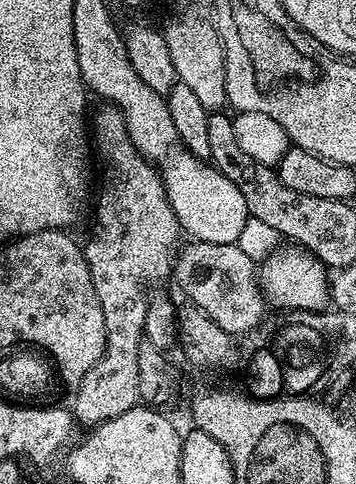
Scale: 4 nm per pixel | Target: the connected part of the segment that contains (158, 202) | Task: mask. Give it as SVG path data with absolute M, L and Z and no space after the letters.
M101 105L97 112L92 112L91 115L91 147L95 152L95 159L101 162L101 188L96 188L95 203L97 199L97 208L92 208L91 219L93 215L93 232L89 235L89 240L84 240L83 250L85 252L85 260L89 266L91 273L91 281L95 285L95 297L99 297L99 305L103 305L103 325L105 326L105 352L103 357L99 357L99 361L95 361L95 365L91 365L91 370L87 372L87 377L83 377L83 381L79 381L75 385L77 391L73 395L73 404L71 410L73 412L74 420L78 424L86 423L86 428L92 429L99 423L106 423L111 421L111 417L119 417L119 413L127 413L127 409L138 406L141 394L139 393L139 345L143 341L145 334L145 318L147 317L147 309L149 308L149 300L147 292L160 279L165 279L174 274L175 260L179 254L179 244L183 239L183 232L181 229L181 222L175 217L175 209L171 209L171 201L165 192L165 186L161 180L161 174L157 172L157 168L153 166L149 160L143 158L139 153L139 149L135 149L135 145L131 141L131 137L127 133L127 125L123 113L117 107L112 105Z

